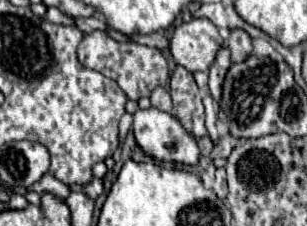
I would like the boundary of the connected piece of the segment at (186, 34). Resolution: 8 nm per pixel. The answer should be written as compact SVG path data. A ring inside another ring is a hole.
M192 19L174 27L170 39L170 53L176 65L182 65L190 73L196 73L210 67L210 61L214 61L216 51L222 45L224 41L212 21Z

